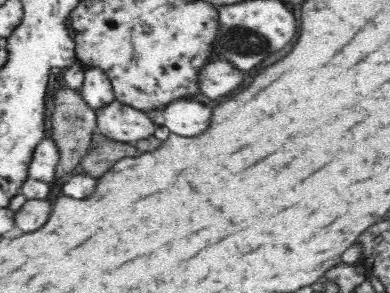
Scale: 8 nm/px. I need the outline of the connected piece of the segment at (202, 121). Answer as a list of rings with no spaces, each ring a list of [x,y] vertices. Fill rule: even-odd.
[[[178,99],[168,103],[162,111],[166,126],[178,136],[198,136],[208,130],[212,120],[212,110],[200,102]]]

